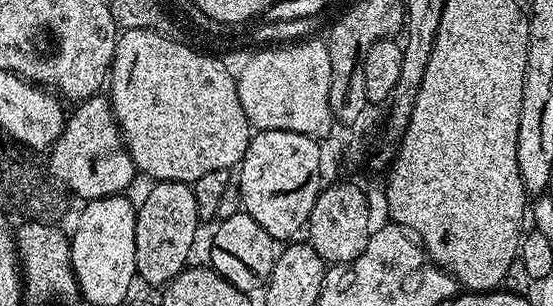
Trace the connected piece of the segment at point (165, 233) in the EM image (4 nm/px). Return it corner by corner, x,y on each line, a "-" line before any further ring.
161,180
151,185
148,197
139,201
136,210
136,229
134,230
134,258
136,259
136,275
148,284
163,286
183,272
189,263
188,255
196,244
196,231
202,227
202,221
198,214
198,206
194,202
192,184
180,184
176,180

